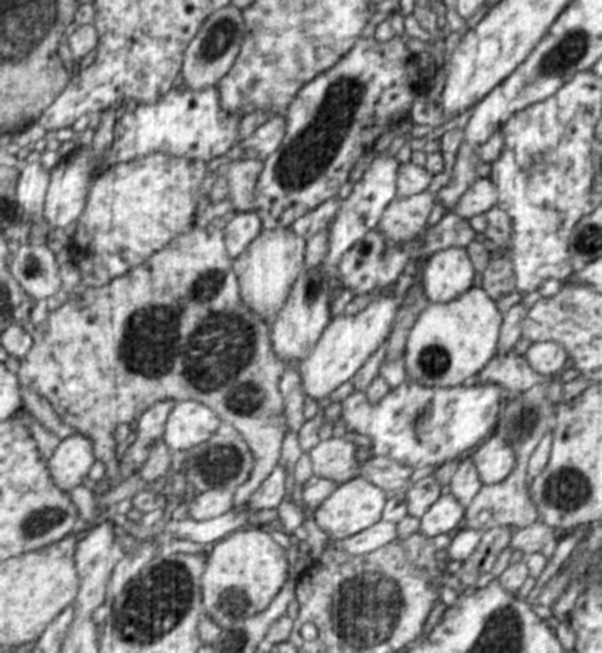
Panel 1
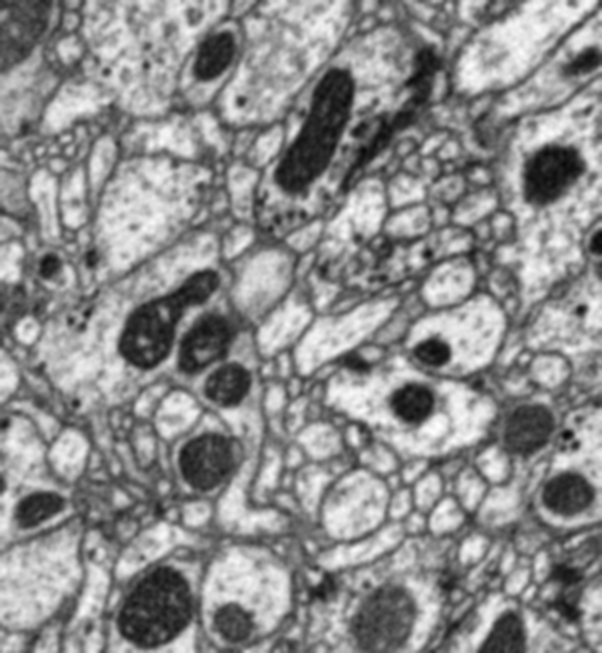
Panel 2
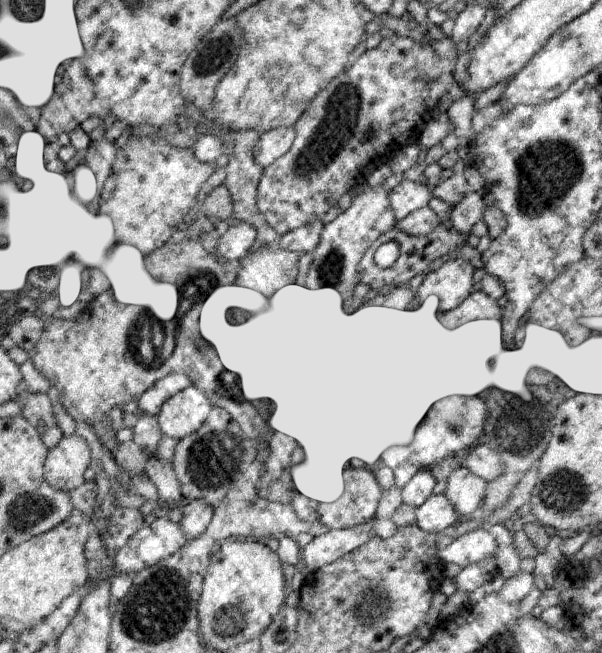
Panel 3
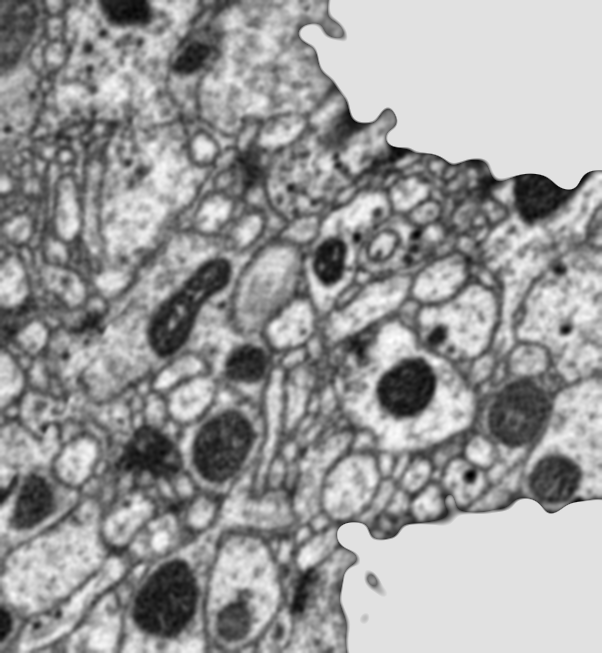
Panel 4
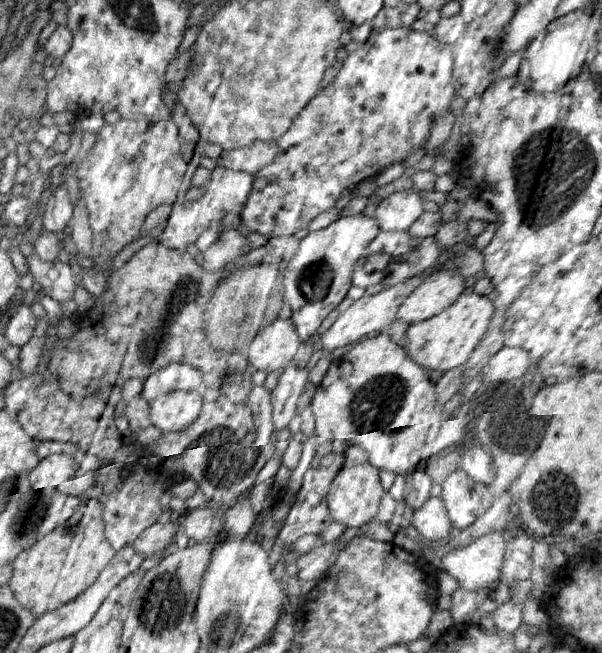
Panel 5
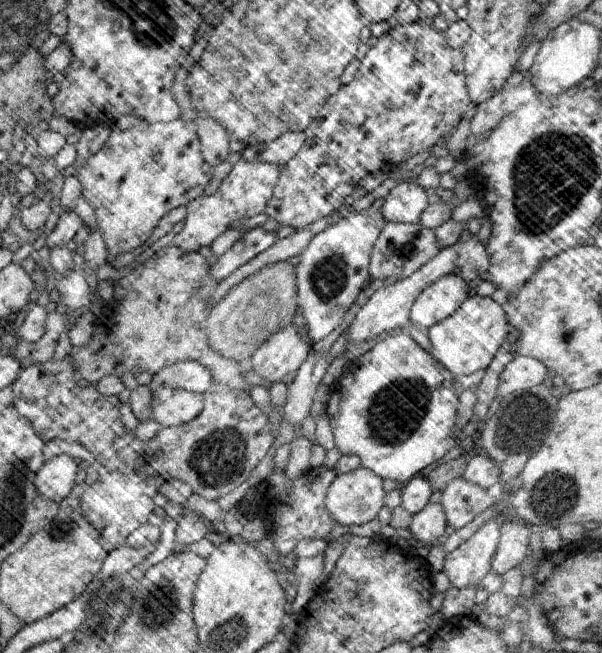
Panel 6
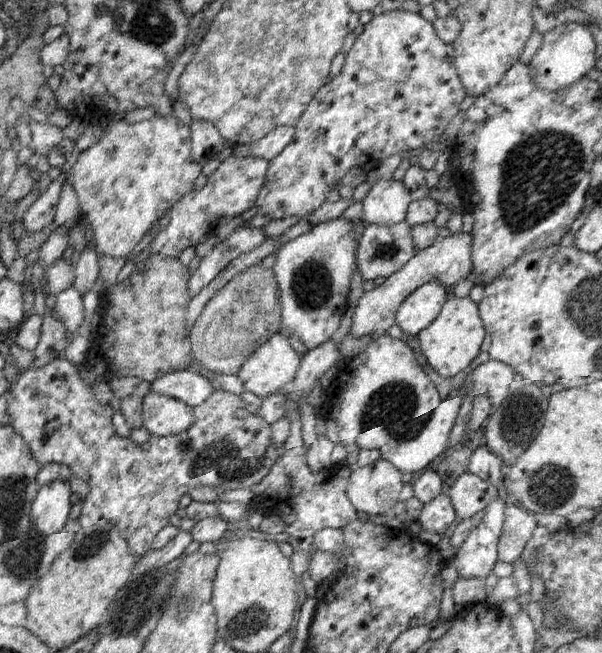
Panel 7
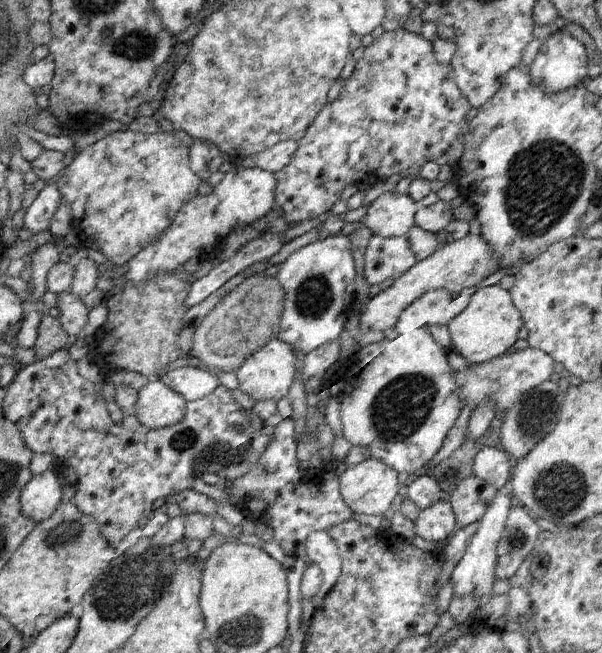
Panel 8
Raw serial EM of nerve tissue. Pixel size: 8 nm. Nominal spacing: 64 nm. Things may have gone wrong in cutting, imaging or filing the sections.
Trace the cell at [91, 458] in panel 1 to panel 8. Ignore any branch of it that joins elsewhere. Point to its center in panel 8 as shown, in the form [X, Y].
[43, 496]

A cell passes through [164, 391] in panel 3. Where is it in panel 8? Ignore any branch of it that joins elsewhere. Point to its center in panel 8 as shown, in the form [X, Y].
[192, 384]

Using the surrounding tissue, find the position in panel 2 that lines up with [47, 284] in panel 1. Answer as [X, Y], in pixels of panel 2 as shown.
[62, 281]

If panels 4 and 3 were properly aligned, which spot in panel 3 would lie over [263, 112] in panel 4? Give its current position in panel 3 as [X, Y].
[258, 130]

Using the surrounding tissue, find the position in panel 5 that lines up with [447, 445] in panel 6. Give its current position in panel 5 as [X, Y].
[444, 438]

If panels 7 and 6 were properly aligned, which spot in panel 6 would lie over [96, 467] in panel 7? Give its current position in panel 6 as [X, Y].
[100, 449]

